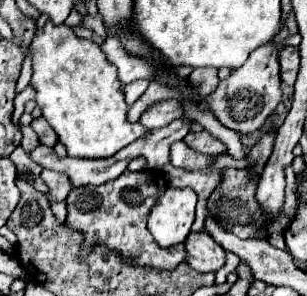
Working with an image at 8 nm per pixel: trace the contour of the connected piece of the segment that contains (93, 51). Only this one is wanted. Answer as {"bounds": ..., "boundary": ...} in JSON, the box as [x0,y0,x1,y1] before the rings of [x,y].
{"bounds":[32,22,146,158],"boundary":[[[46,22],[44,30],[38,32],[32,40],[32,86],[38,90],[36,104],[42,110],[42,116],[48,120],[48,124],[58,134],[58,140],[66,146],[68,156],[72,158],[110,158],[136,138],[146,134],[146,128],[138,122],[128,122],[128,106],[124,102],[122,84],[116,76],[116,66],[112,66],[96,42],[78,38],[66,24],[54,26],[52,22]]]}

